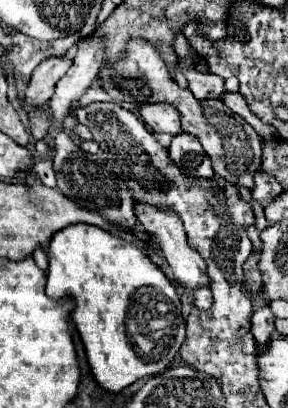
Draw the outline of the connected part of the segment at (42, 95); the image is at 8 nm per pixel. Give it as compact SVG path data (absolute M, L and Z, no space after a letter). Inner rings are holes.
M51 57L47 61L43 61L41 65L37 65L35 73L31 75L27 87L25 87L25 99L23 103L27 107L43 107L49 97L53 95L55 83L67 73L67 69L71 67L71 61L65 57Z

